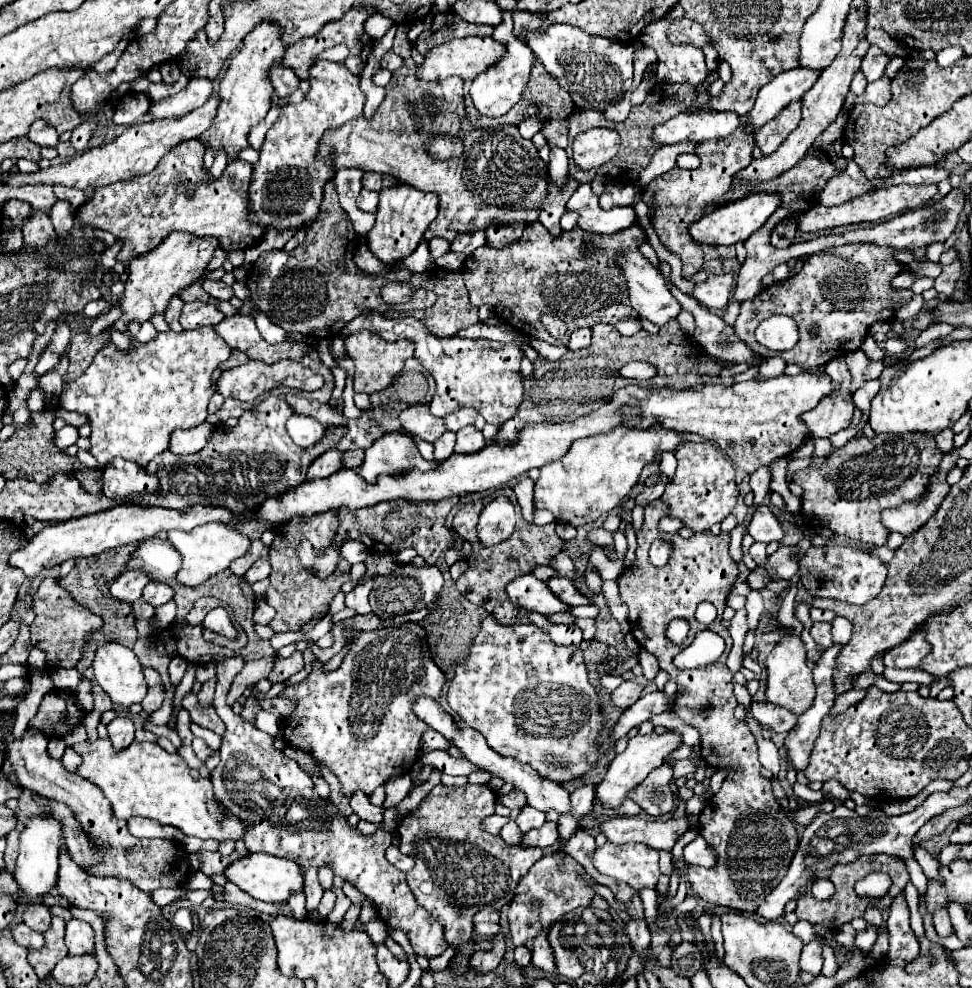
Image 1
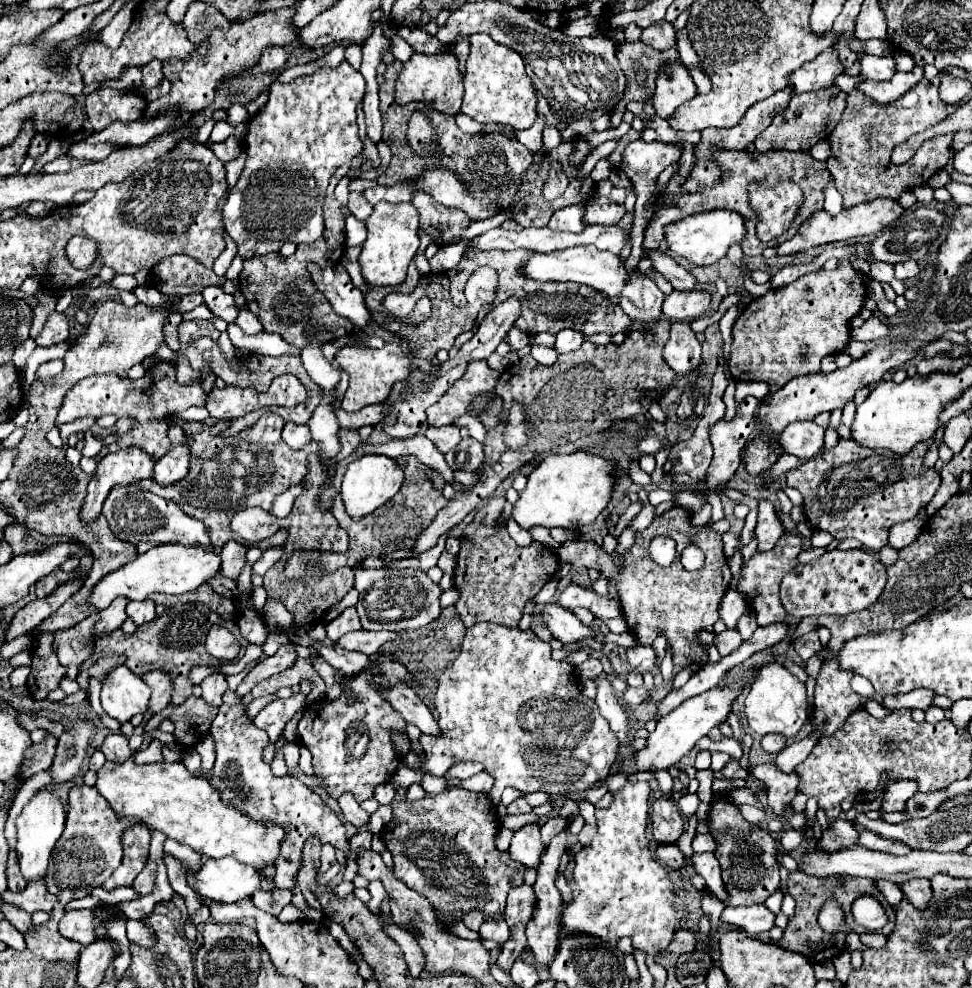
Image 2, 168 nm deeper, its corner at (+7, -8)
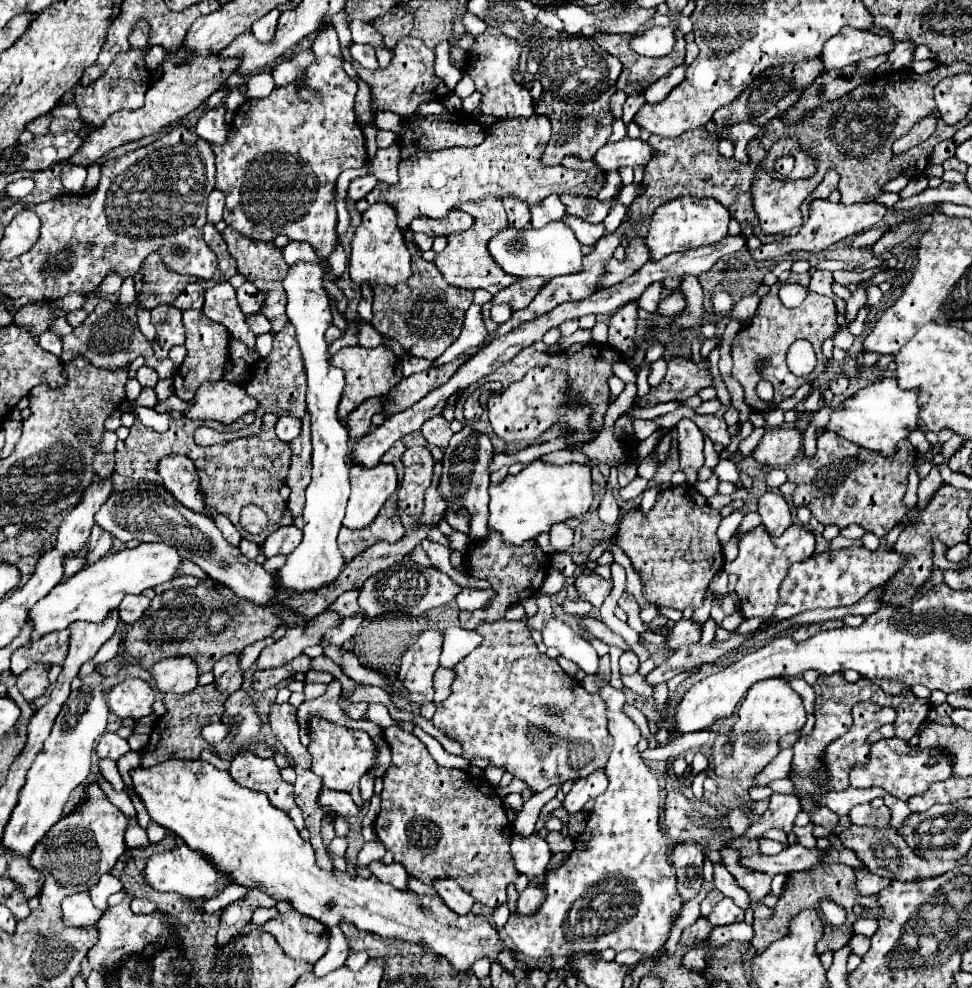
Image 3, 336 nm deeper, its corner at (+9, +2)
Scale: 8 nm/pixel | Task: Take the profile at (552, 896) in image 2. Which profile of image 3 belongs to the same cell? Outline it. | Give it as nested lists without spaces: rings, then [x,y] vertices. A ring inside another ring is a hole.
[[[529,885],[517,899],[517,913],[519,915],[535,913],[537,905],[541,905],[543,899],[545,899],[545,889],[533,889],[533,885]]]

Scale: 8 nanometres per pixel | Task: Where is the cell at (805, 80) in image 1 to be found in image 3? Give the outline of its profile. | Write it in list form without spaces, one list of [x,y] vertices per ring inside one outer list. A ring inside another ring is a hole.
[[[853,27],[841,29],[841,33],[833,35],[821,53],[821,61],[825,65],[825,71],[829,69],[841,69],[845,65],[857,63],[867,57],[877,57],[883,53],[893,51],[893,41],[889,37],[861,31]]]

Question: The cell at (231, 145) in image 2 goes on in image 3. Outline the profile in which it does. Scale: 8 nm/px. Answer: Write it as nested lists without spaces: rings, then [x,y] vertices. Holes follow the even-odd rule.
[[[217,107],[217,109],[209,109],[195,125],[195,133],[205,139],[207,143],[219,143],[225,141],[225,133],[227,133],[227,123],[225,123],[225,111],[227,107]]]

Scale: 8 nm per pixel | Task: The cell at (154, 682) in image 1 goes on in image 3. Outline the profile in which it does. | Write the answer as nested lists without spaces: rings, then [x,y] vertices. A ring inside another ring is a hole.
[[[191,657],[161,659],[149,671],[161,693],[191,693],[199,683],[197,663]]]

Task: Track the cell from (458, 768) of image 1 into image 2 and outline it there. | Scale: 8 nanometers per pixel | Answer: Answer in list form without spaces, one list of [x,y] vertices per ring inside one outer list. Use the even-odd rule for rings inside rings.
[[[477,623],[467,629],[461,655],[439,677],[437,713],[441,735],[421,734],[419,738],[423,751],[427,751],[425,769],[413,771],[411,767],[401,767],[395,773],[393,787],[405,789],[411,783],[419,783],[423,771],[441,777],[457,761],[479,761],[485,765],[485,771],[495,777],[493,796],[490,797],[495,806],[500,803],[505,787],[523,793],[545,791],[551,795],[591,789],[593,783],[607,777],[619,741],[611,733],[607,719],[601,717],[597,703],[585,697],[579,687],[575,667],[567,661],[555,661],[549,643],[541,641],[531,629],[523,631]]]

